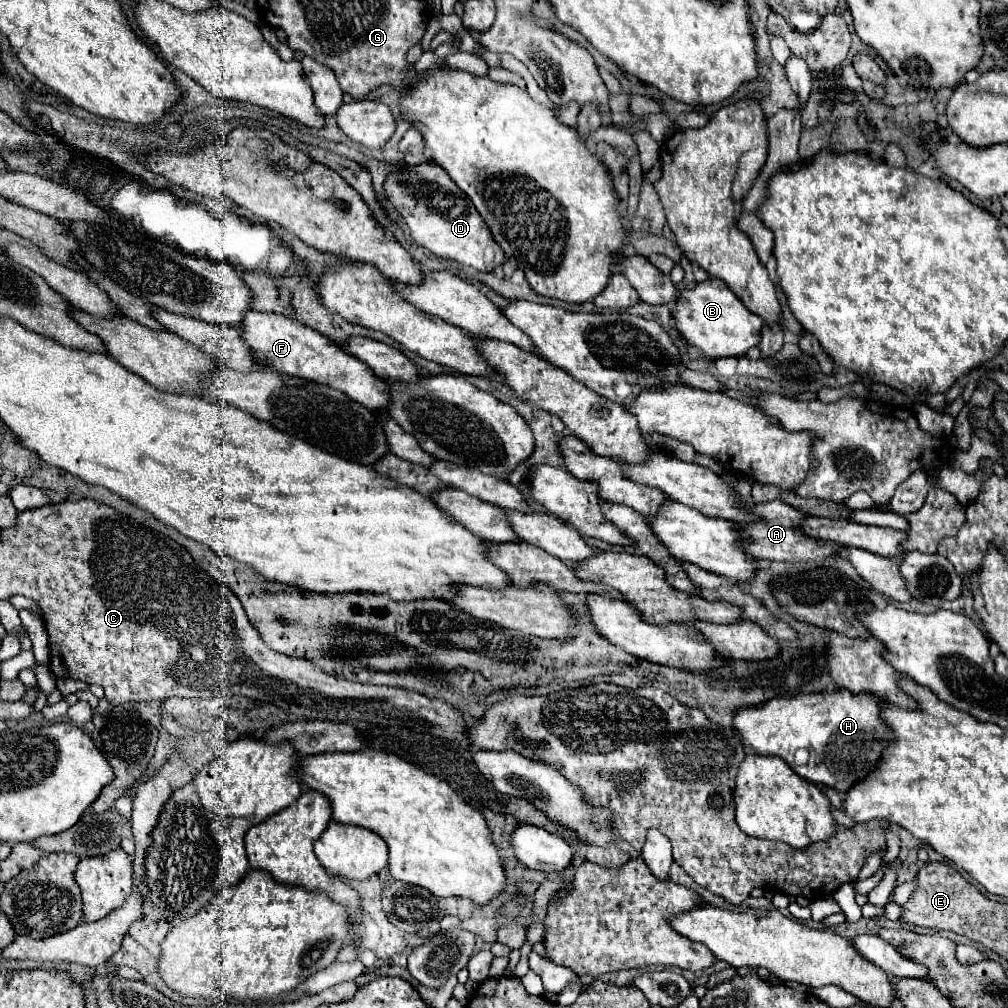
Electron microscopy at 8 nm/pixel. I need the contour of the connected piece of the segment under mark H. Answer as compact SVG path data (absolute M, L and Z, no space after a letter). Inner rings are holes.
M842 689L832 693L778 697L758 707L736 709L732 713L732 725L740 735L742 745L752 747L756 755L780 757L800 777L844 793L852 783L870 773L886 743L890 743L890 731L878 719L878 705L880 699L874 699L872 695L854 695ZM800 747L810 751L810 761L804 767L794 765L794 753Z

